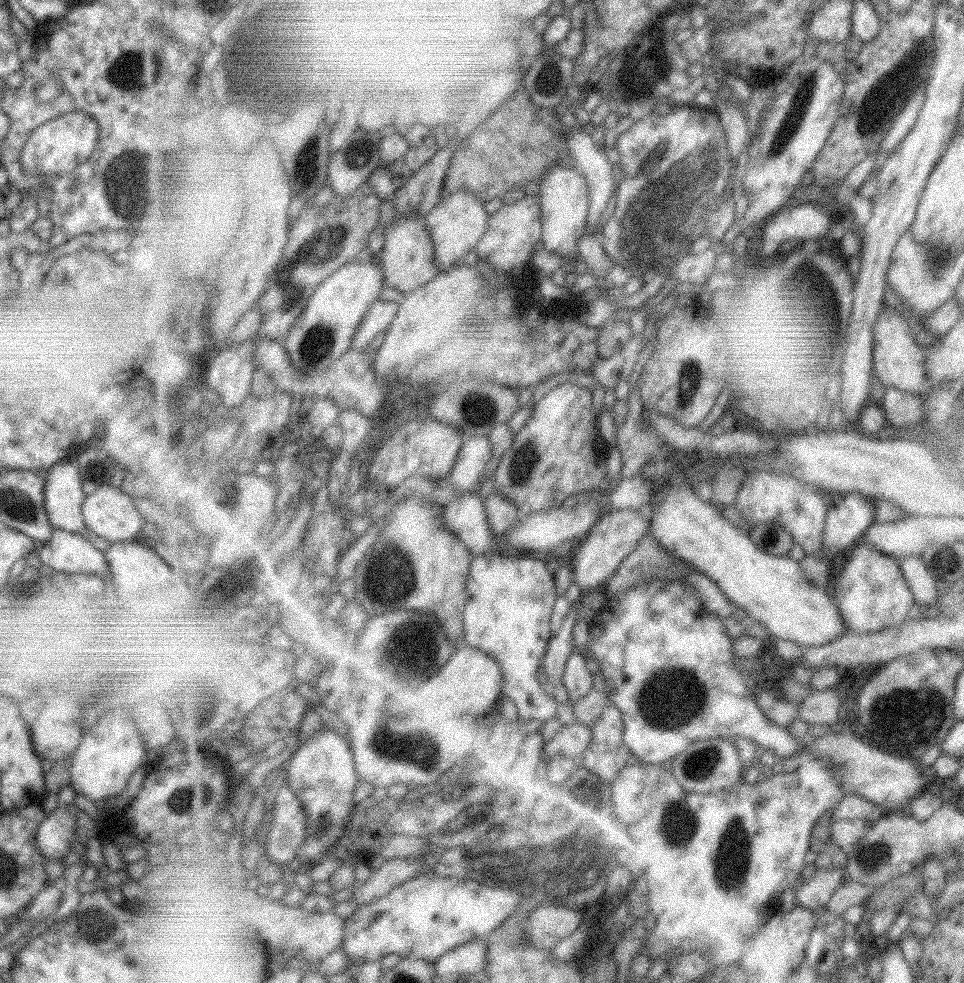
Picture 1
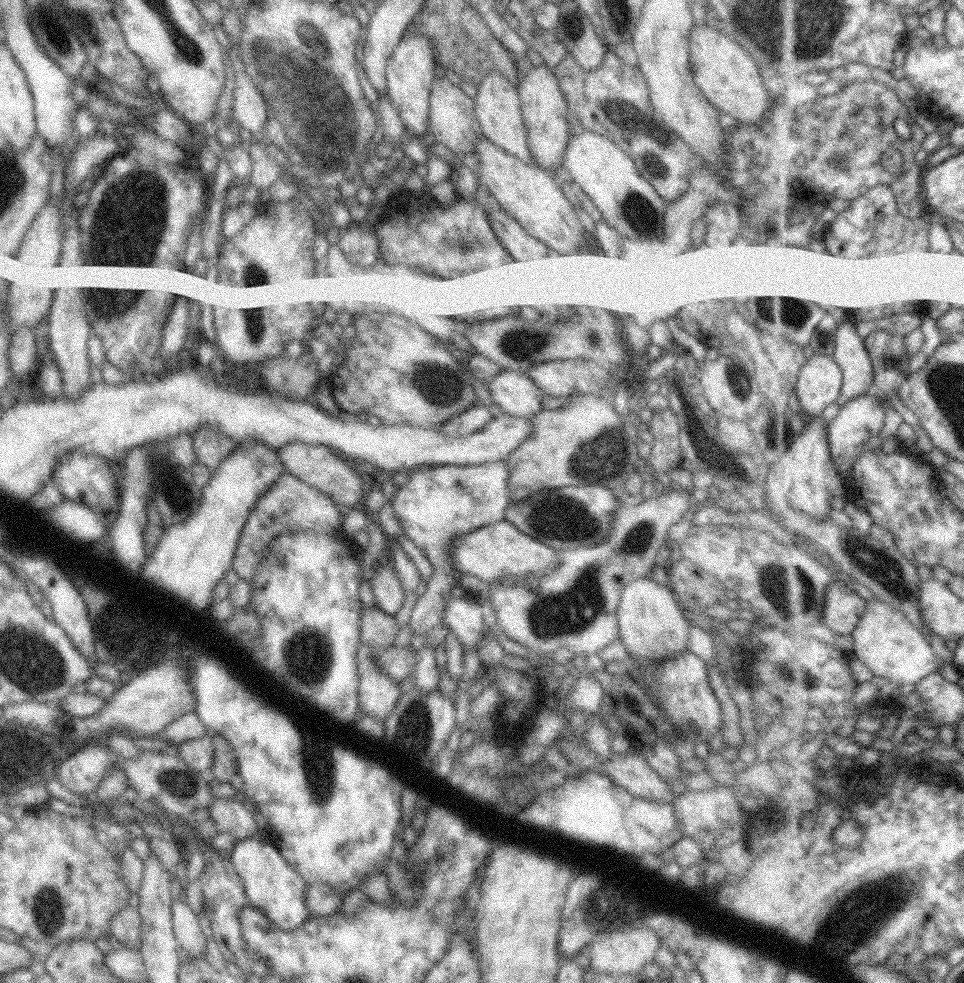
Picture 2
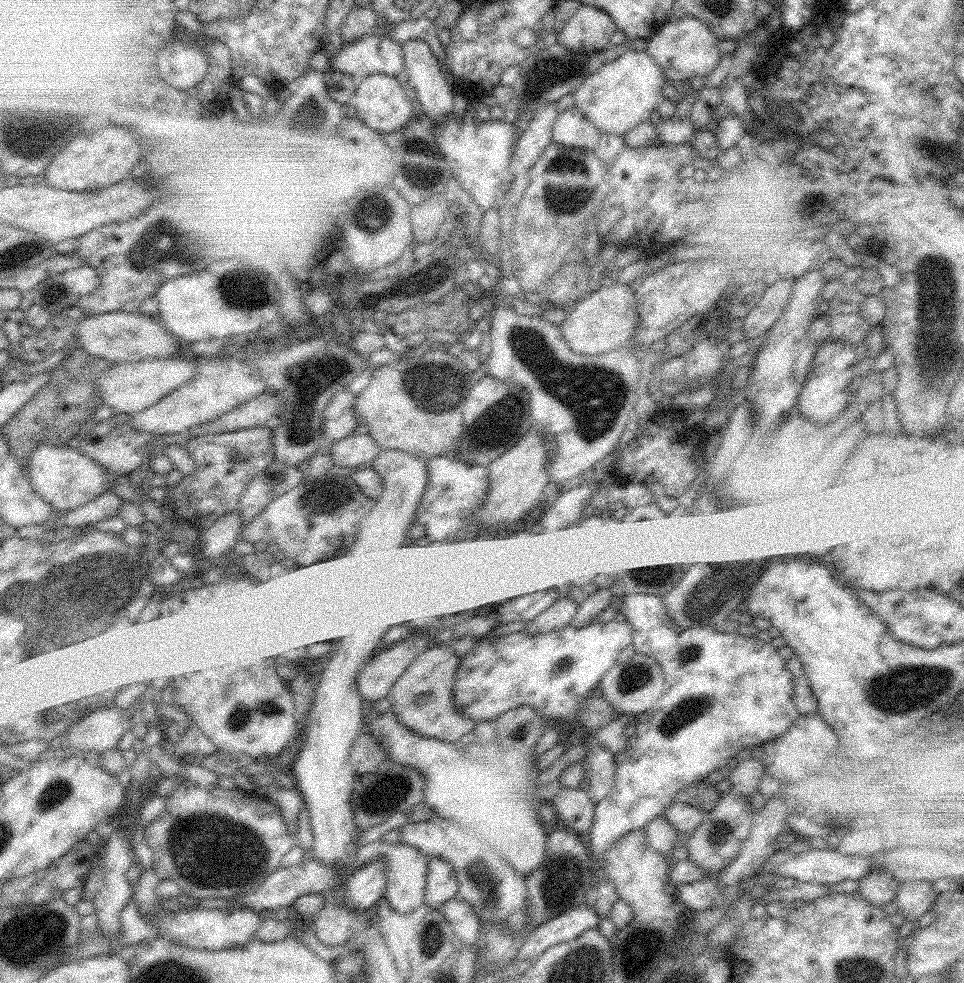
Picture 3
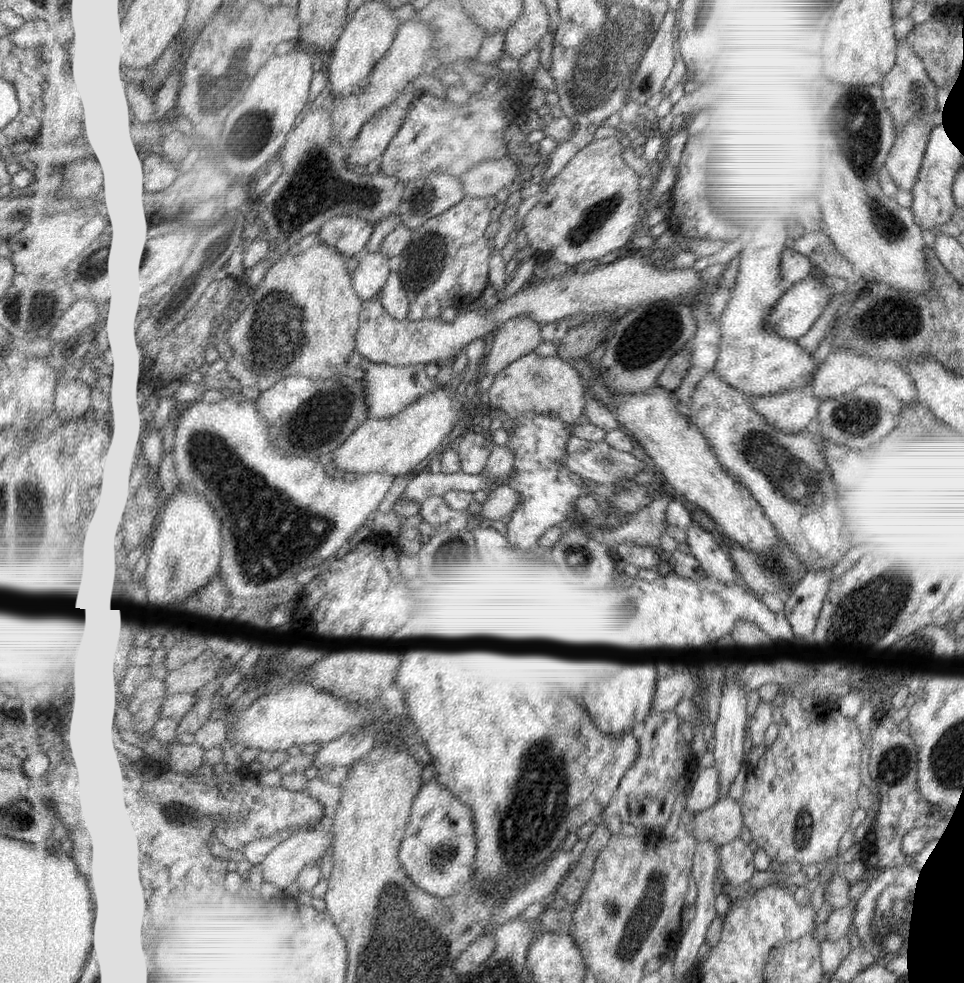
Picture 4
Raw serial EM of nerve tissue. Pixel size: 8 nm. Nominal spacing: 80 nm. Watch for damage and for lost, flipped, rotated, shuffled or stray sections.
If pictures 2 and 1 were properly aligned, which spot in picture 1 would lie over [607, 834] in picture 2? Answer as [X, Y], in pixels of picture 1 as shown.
[408, 927]

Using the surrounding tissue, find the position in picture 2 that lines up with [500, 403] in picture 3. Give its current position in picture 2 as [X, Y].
[576, 515]

